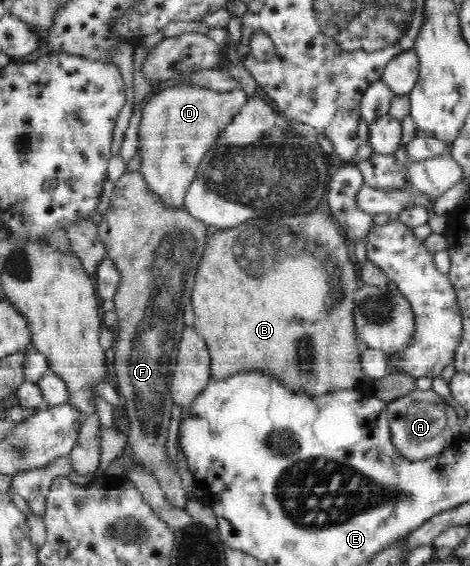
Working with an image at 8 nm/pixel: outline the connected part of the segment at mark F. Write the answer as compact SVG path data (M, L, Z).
M126 172L114 181L109 209L97 222L97 230L107 251L119 270L121 280L112 300L118 316L117 348L115 348L114 368L117 376L118 391L128 416L128 445L135 460L142 468L151 473L160 484L165 498L173 506L184 509L187 495L183 489L183 480L173 461L167 455L167 437L171 407L174 405L170 384L173 365L177 359L177 348L184 330L185 310L191 306L191 296L197 274L197 266L205 252L205 246L213 233L205 223L198 223L189 215L185 206L166 208L161 199L147 188L142 174Z

